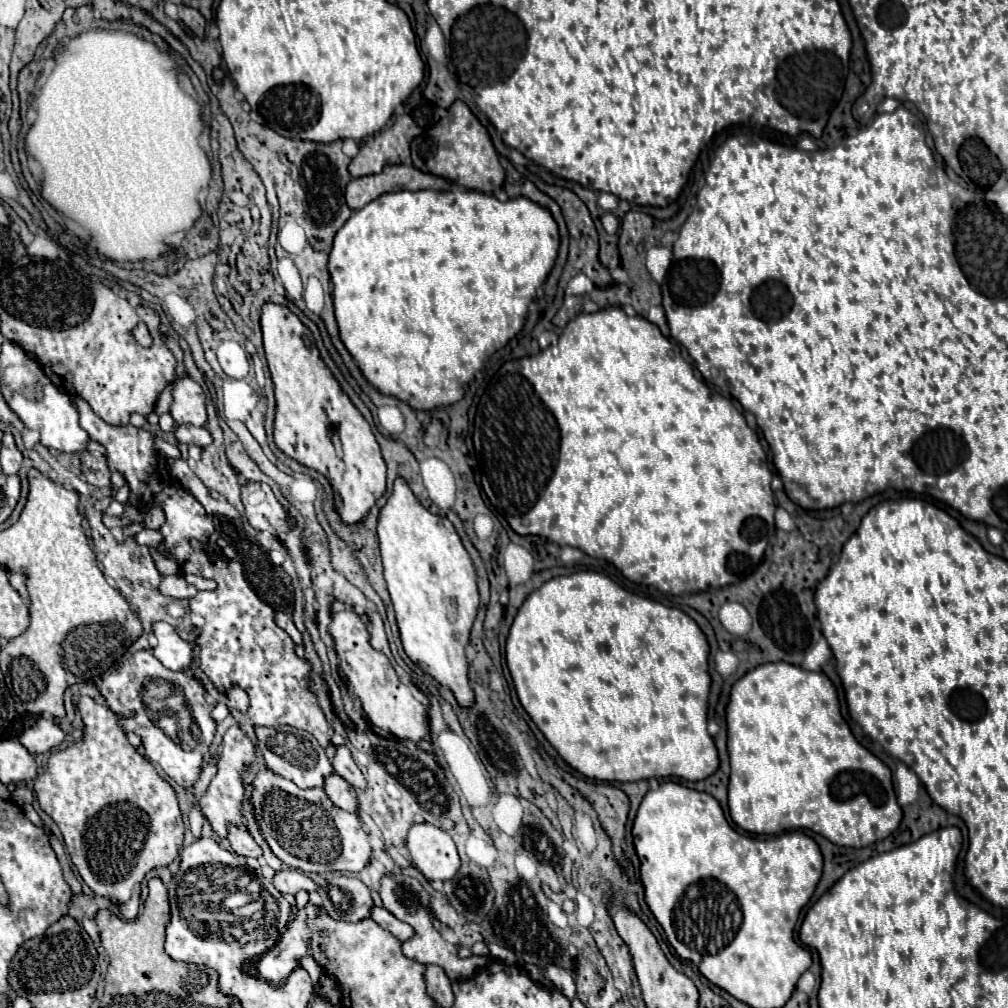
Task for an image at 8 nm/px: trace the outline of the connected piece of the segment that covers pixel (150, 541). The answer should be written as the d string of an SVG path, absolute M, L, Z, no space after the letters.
M144 529L144 531L136 533L136 541L140 541L140 545L146 545L146 547L158 547L162 543L162 533Z

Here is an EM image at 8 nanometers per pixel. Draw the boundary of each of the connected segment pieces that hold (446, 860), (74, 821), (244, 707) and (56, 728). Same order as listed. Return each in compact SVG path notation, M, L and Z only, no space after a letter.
M420 823L408 833L406 847L416 863L416 869L428 877L428 881L448 881L460 869L460 855L454 839L440 827Z
M80 697L78 711L86 723L84 741L74 743L68 749L54 751L44 773L36 777L34 791L40 807L60 827L70 859L78 867L84 883L96 895L112 899L114 903L122 905L130 897L136 903L136 897L140 899L140 883L144 875L154 867L170 865L180 853L184 841L184 823L178 809L176 791L158 775L154 765L132 747L126 731L118 725L116 715L108 707L96 703L90 697Z
M233 686L228 693L234 708L239 711L247 711L249 708L249 698L247 693L238 686Z
M38 719L30 729L26 729L20 735L20 743L30 753L38 755L38 753L46 753L46 751L58 747L66 737L68 737L68 733L64 733L60 729L60 725L54 723L52 719Z

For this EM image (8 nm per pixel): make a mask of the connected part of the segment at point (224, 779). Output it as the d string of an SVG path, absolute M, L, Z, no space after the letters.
M234 723L226 731L224 741L222 741L222 745L218 749L218 773L212 779L212 783L206 789L206 793L202 795L202 799L200 799L200 807L202 807L204 817L212 825L214 833L218 837L222 837L222 839L228 835L230 825L240 825L242 819L244 819L242 817L242 801L244 801L246 787L242 785L242 773L244 773L246 767L250 767L254 763L254 757L256 757L254 741L240 729L238 723Z

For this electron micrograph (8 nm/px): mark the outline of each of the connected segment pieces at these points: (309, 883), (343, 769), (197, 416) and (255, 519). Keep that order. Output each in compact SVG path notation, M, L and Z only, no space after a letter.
M290 869L290 871L280 871L280 873L276 873L276 877L274 877L274 887L280 891L280 893L298 893L298 891L318 891L318 885L310 879L310 877L306 877L304 873L300 873L300 871L294 871L294 869Z
M336 747L336 757L332 759L334 771L344 777L350 785L358 787L358 789L366 789L366 779L362 775L362 771L358 769L358 765L354 763L348 747Z
M178 377L174 381L174 403L170 413L176 425L190 423L194 427L204 427L208 423L206 395L194 379Z
M246 483L242 487L242 503L246 507L248 523L258 531L282 535L296 525L296 519L288 515L266 483Z

